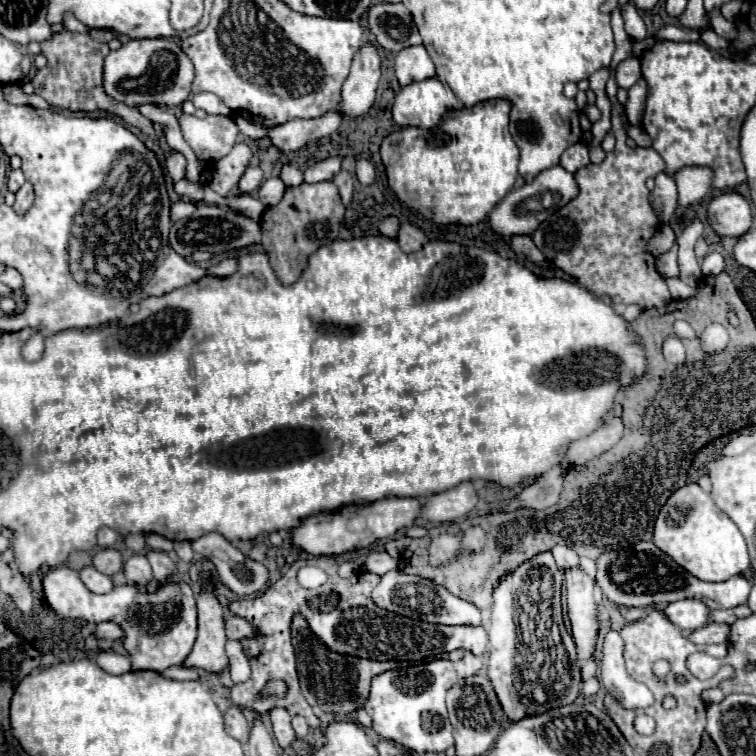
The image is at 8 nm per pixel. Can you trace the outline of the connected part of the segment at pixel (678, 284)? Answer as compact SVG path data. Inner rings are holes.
M664 278L664 282L666 282L674 300L688 300L688 298L694 298L698 294L698 288L686 286L680 278Z

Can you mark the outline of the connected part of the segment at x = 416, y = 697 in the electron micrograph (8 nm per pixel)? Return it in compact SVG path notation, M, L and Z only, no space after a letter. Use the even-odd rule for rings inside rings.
M432 660L422 664L412 664L400 670L388 670L372 678L370 696L364 710L372 718L372 730L384 740L402 744L404 748L426 754L444 752L454 744L452 724L446 712L446 692L458 682L456 668L450 660Z

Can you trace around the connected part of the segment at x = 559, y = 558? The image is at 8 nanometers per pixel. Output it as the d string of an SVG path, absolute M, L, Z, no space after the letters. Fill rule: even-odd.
M554 546L554 548L552 548L552 554L554 554L556 564L558 564L562 570L572 568L572 566L576 566L576 564L580 562L578 552L572 550L570 546Z

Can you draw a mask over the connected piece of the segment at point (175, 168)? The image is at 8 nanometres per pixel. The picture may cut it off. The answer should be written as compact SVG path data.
M172 152L166 158L166 170L174 182L182 180L186 176L186 158L180 152Z

